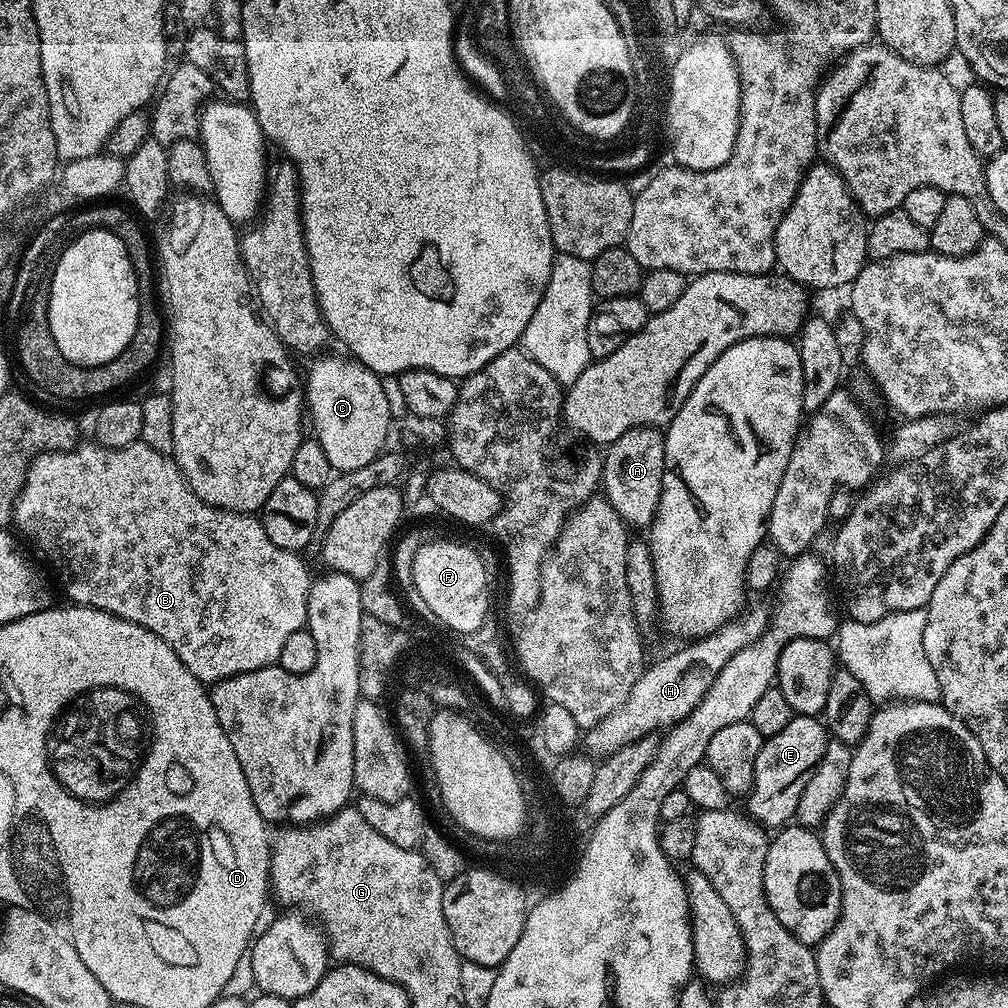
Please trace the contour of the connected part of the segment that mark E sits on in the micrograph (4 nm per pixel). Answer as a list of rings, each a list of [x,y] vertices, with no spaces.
[[[799,714],[793,717],[793,720],[789,722],[785,729],[778,730],[778,734],[767,737],[761,743],[760,749],[758,750],[758,758],[754,762],[752,790],[746,796],[749,808],[747,808],[747,811],[757,824],[768,830],[779,830],[791,825],[796,820],[798,802],[802,798],[805,786],[810,782],[812,773],[823,762],[824,752],[827,751],[829,743],[829,729],[817,717],[801,716]]]

